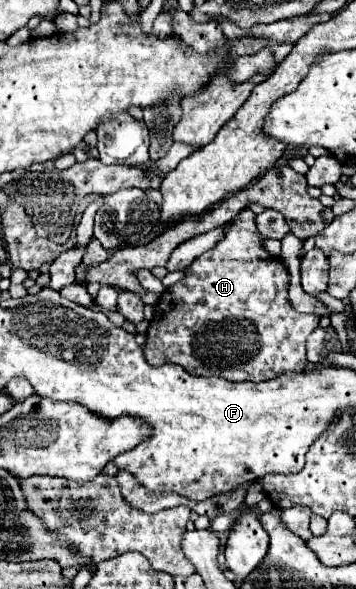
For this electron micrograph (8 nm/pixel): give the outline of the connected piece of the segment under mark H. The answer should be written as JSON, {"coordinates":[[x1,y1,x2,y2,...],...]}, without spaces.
{"coordinates":[[243,209,225,225,223,239,213,249,199,255,185,269,185,277,181,281,167,287,155,305,155,315,145,335,147,339,141,345,149,365,175,363,191,375,211,375,231,381,267,381,285,371,305,371,305,339,317,329,319,317,301,315,289,305,287,287,291,275,279,257,277,261,263,259,275,255,271,255,261,241,263,237,255,225,255,213,251,209]]}

